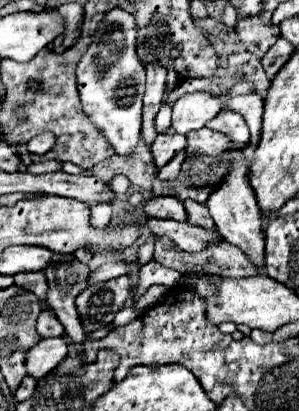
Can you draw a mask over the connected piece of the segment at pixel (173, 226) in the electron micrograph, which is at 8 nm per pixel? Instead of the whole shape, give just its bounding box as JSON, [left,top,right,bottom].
[147,218,219,252]

